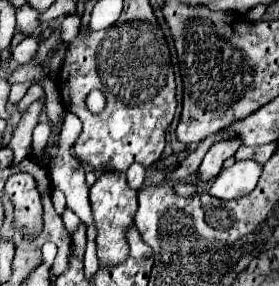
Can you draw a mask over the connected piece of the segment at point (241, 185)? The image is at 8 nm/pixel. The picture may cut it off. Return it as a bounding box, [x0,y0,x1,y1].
[210,160,262,200]

